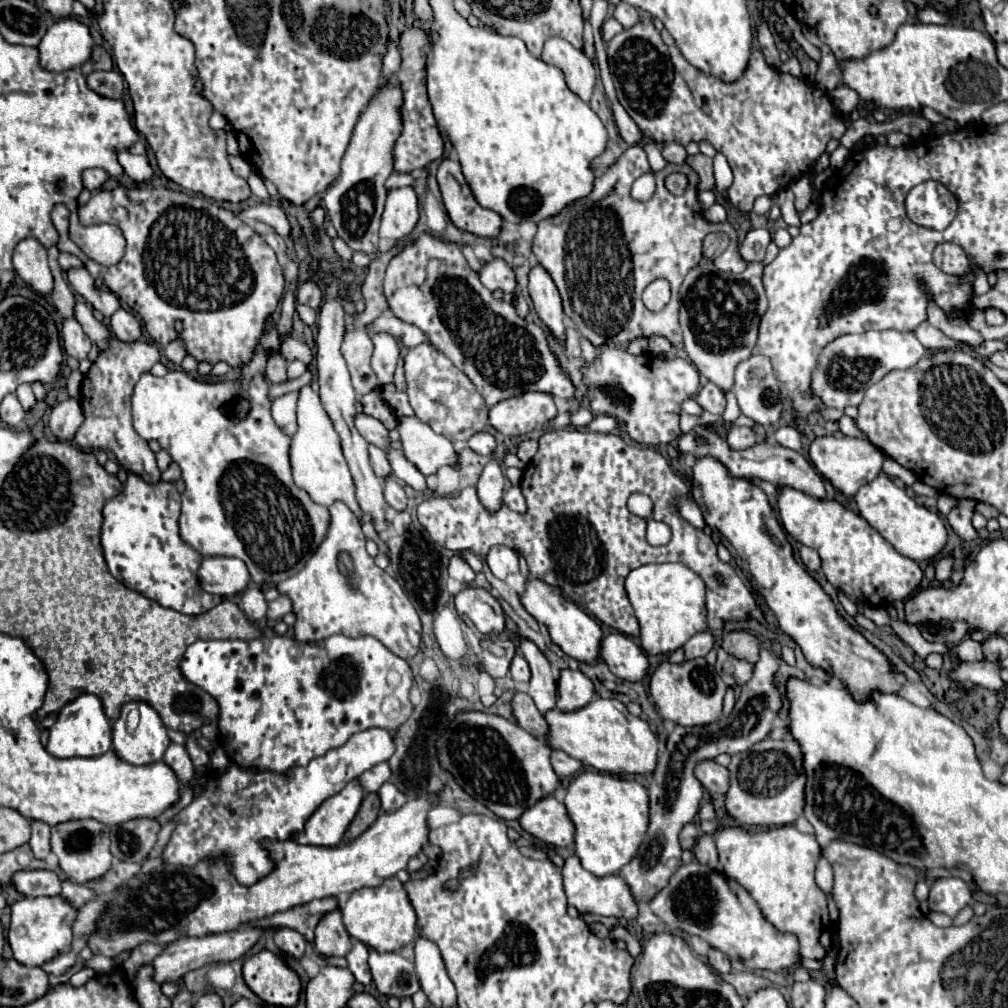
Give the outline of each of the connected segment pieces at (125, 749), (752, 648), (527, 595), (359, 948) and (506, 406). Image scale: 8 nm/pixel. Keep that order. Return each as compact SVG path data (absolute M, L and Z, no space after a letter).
M134 702L122 708L120 718L112 724L112 748L114 752L130 762L130 764L154 764L160 762L166 748L170 746L170 738L166 734L166 726L156 716L156 710L150 704L138 702L140 724L134 732L126 730L126 716L132 710Z
M728 632L722 638L722 648L740 660L756 664L760 658L762 640L750 632Z
M540 578L526 580L526 590L524 590L524 594L520 594L520 602L526 608L526 612L538 620L538 624L544 624L548 628L552 642L558 644L568 656L572 656L580 662L588 662L588 664L592 664L596 660L598 650L600 650L602 630L600 630L598 622L592 616L588 616L578 604L574 604L566 596L558 594L550 584L544 584L544 580L540 580Z
M356 940L352 950L348 952L346 960L348 960L348 968L352 970L356 982L360 982L360 984L372 982L372 974L370 974L370 968L368 968L368 946L364 942Z
M524 392L490 408L490 424L504 436L524 436L538 424L548 424L558 414L552 396L544 392Z

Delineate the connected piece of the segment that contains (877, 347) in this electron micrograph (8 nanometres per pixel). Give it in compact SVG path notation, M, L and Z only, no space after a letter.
M870 330L864 334L848 334L840 336L834 342L830 342L820 356L820 364L816 372L812 374L812 388L814 392L824 400L826 406L844 410L846 406L858 406L864 398L864 392L868 390L870 384L878 382L886 372L890 370L908 370L916 366L916 362L926 354L926 348L918 342L918 338L912 332L896 332L896 330Z

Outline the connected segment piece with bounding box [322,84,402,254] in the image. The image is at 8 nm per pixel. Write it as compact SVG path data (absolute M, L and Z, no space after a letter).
M396 84L384 86L378 96L374 96L368 108L360 114L358 124L352 132L348 150L342 158L340 176L328 186L322 198L322 206L342 238L354 252L372 254L378 250L378 228L386 202L384 182L392 174L392 146L402 130L400 120L402 90Z

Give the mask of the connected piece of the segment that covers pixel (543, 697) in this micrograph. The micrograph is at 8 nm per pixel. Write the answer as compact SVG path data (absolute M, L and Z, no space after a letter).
M522 640L520 648L530 664L530 670L532 670L528 696L534 700L536 708L542 714L548 710L554 710L556 708L556 682L550 672L550 662L530 640Z

